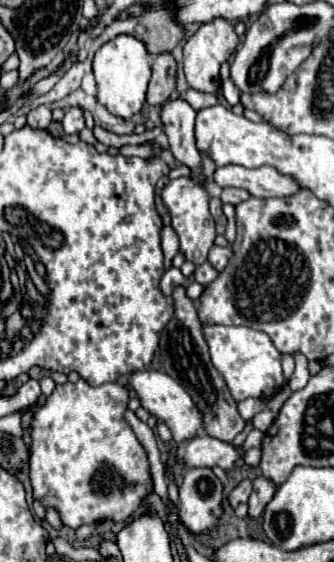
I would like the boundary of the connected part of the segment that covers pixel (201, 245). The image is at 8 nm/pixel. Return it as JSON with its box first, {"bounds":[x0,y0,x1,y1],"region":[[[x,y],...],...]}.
{"bounds":[161,178,215,266],"region":[[[177,178],[177,180],[171,180],[163,188],[161,196],[163,196],[163,200],[169,208],[171,226],[177,232],[179,240],[181,240],[181,252],[195,266],[203,264],[207,260],[207,252],[209,252],[209,248],[213,246],[213,240],[215,240],[215,222],[213,222],[213,216],[209,212],[209,194],[207,194],[207,190],[201,184],[193,182],[191,178]]]}

